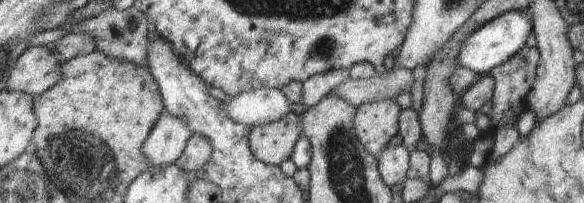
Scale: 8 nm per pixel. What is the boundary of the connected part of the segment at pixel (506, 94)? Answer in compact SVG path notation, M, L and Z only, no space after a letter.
M526 45L518 54L515 54L512 58L509 58L506 62L503 62L500 66L493 68L489 72L495 80L491 100L492 111L490 115L488 115L491 120L491 129L495 130L512 122L517 124L520 114L529 109L526 98L536 80L539 60L540 51L537 47L528 47Z

